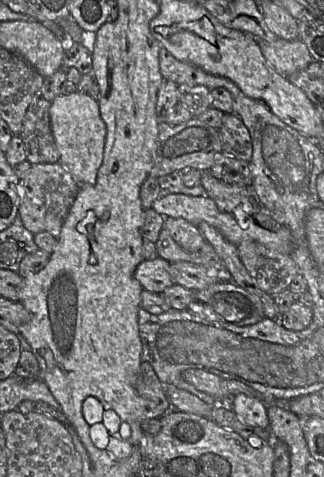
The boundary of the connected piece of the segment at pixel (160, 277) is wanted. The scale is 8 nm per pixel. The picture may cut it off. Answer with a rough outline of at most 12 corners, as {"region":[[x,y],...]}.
{"region":[[143,260],[134,276],[144,290],[162,294],[174,284],[169,262]]}

